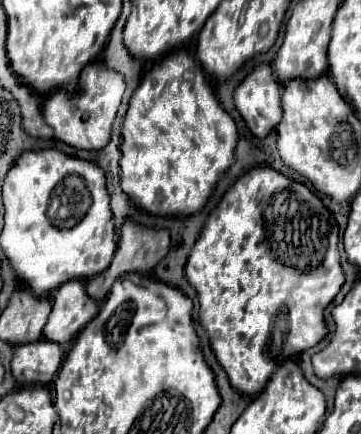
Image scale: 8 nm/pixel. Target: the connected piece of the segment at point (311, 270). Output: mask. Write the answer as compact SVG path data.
M268 165L252 167L236 179L208 215L190 251L186 279L198 291L200 323L232 387L244 391L244 395L258 395L284 359L314 347L326 335L324 309L344 283L338 251L338 223L304 183L296 183Z

